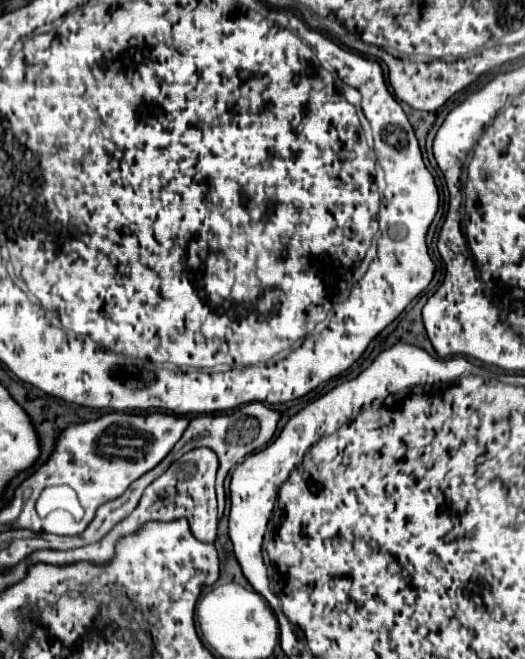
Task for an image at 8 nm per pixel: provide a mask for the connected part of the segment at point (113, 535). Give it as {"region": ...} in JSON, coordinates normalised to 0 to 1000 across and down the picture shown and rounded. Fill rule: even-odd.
{"region":[[[371,680],[356,689],[349,689],[341,698],[333,698],[314,719],[307,719],[272,750],[265,768],[257,771],[257,777],[250,777],[250,783],[242,783],[242,789],[234,789],[234,795],[227,795],[227,801],[215,801],[189,825],[173,825],[173,829],[158,829],[158,832],[143,832],[143,835],[128,835],[128,838],[105,838],[105,835],[82,835],[82,838],[67,838],[55,844],[55,859],[70,856],[70,853],[86,853],[86,856],[105,856],[105,859],[128,859],[128,856],[147,856],[154,850],[173,853],[181,859],[196,859],[208,856],[219,847],[219,825],[238,816],[238,813],[253,813],[257,807],[265,807],[265,801],[272,801],[280,792],[326,792],[337,786],[356,786],[364,807],[375,819],[406,825],[413,816],[413,756],[410,756],[410,722],[413,722],[413,710],[417,710],[417,695],[402,680]]]}

